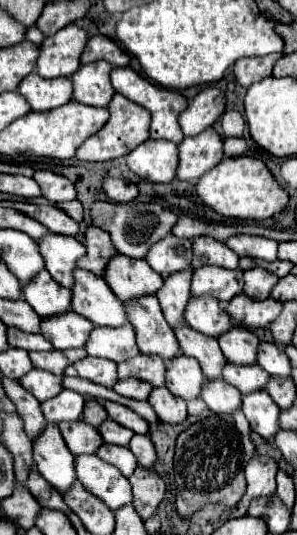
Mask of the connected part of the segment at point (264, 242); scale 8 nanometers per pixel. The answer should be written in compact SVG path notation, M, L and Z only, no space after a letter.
M236 234L226 240L226 246L232 248L238 256L250 256L250 258L260 258L260 260L276 260L276 248L278 242L262 236L246 236L246 234Z

